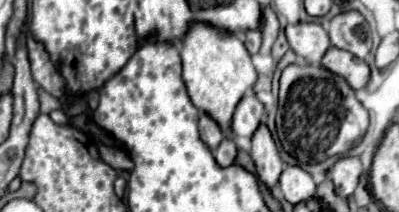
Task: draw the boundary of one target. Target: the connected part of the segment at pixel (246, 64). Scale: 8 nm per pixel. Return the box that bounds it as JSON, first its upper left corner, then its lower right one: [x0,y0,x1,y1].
[182,23,258,133]

